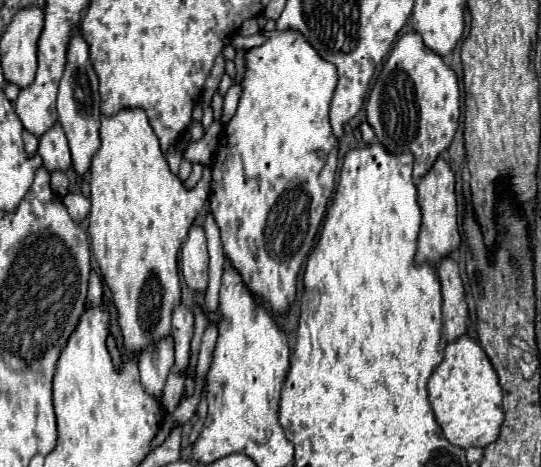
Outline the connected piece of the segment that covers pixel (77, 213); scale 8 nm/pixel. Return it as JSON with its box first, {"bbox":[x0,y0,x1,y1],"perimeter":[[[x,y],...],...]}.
{"bbox":[62,194,90,224],"perimeter":[[[66,194],[62,202],[64,202],[70,218],[76,220],[76,224],[82,222],[90,212],[90,200],[86,196],[82,196],[82,194]]]}

